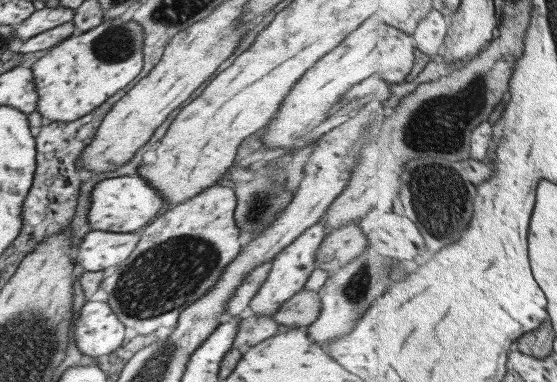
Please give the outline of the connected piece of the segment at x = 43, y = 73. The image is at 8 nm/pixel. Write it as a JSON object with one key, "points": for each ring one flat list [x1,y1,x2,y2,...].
{"points":[[105,18,93,29,89,29,81,35,68,35,53,47,44,51,39,59,36,59,29,67,38,95,36,101,37,113,51,122,69,123,91,113,92,109,101,105,115,91,123,91,141,71,143,38,142,27,132,19,122,21,121,18]]}

